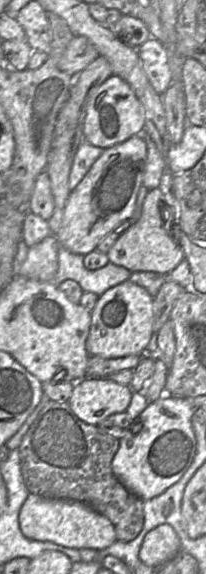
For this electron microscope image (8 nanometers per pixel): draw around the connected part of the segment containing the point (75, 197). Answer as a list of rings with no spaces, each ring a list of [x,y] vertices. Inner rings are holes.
[[[143,135],[107,148],[70,192],[56,240],[60,247],[85,256],[119,225],[132,217],[144,174],[147,145]]]

